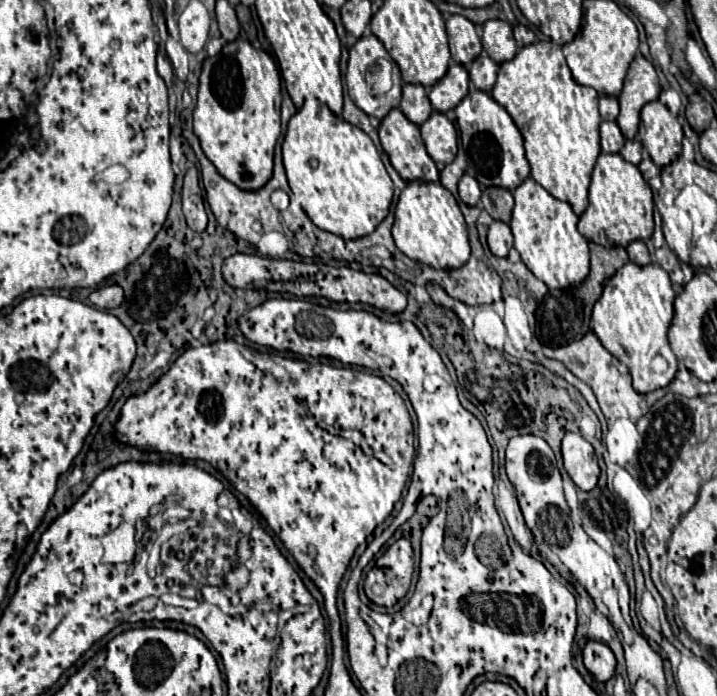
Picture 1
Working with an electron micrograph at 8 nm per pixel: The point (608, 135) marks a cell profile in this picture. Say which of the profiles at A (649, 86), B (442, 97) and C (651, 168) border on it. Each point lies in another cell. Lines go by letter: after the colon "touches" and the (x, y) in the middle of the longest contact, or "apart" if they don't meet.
A: touches (620, 130)
B: apart
C: apart

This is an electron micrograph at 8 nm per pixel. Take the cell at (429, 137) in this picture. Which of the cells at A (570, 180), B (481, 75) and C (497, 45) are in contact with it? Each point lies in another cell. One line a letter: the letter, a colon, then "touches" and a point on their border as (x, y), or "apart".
A: apart
B: apart
C: apart

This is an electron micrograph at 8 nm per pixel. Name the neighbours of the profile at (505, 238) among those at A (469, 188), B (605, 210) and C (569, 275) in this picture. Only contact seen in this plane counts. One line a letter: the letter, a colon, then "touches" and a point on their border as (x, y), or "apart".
A: apart
B: apart
C: touches (511, 234)

